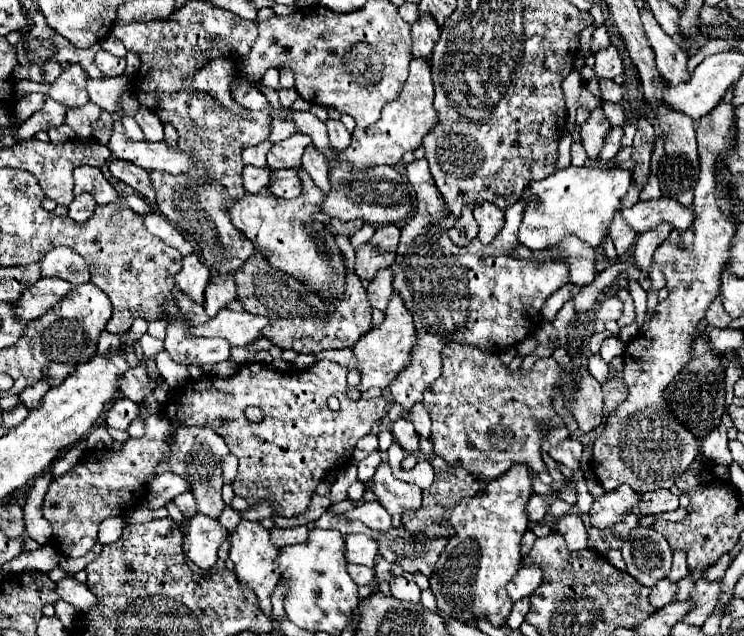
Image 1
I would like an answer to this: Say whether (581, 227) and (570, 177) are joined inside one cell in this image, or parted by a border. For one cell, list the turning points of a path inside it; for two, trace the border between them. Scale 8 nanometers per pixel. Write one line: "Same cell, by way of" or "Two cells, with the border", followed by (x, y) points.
Same cell, by way of (577, 202)

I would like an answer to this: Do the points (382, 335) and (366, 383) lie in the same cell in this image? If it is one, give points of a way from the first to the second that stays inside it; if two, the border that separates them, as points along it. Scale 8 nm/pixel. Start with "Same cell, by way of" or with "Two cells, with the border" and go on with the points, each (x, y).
Same cell, by way of (369, 372)

